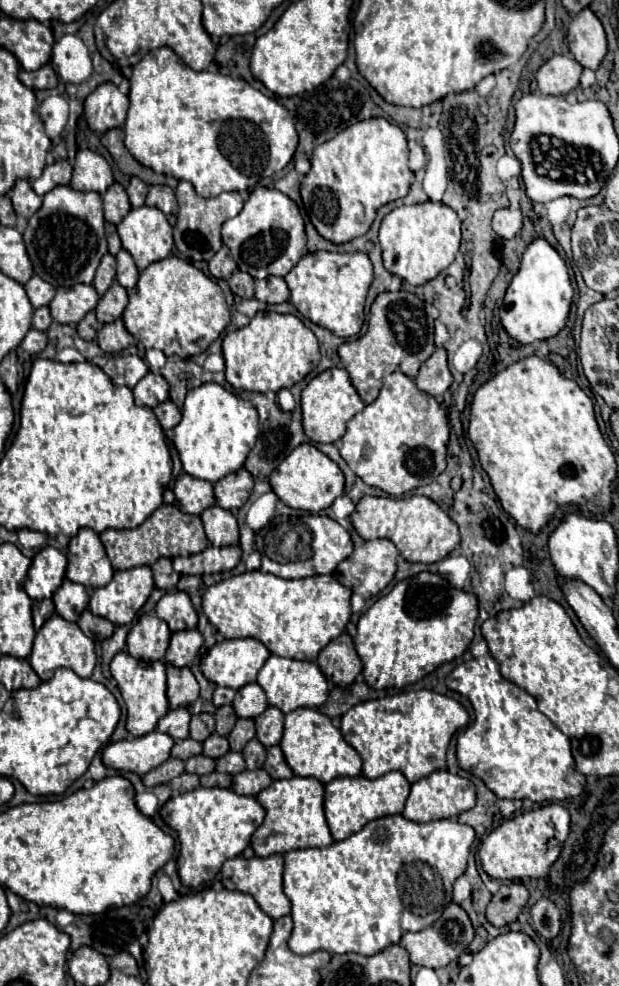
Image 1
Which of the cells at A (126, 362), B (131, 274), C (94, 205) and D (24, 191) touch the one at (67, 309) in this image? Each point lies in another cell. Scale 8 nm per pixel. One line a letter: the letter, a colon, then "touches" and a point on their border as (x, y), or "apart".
A: apart
B: apart
C: touches (75, 285)
D: apart

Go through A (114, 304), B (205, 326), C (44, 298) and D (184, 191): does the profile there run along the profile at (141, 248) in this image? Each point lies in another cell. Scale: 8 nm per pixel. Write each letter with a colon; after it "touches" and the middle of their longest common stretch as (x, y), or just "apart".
A: apart
B: touches (156, 261)
C: apart
D: touches (172, 238)

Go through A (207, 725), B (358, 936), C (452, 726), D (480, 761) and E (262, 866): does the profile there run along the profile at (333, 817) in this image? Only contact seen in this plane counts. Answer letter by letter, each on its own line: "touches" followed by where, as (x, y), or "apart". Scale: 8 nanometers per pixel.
A: apart
B: touches (366, 824)
C: touches (387, 773)
D: apart
E: apart

